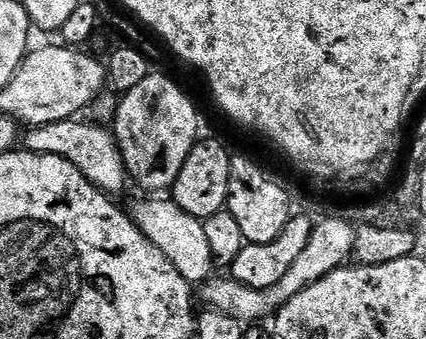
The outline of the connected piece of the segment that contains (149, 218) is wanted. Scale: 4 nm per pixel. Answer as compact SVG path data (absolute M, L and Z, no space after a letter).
M169 198L151 199L154 199L151 203L134 203L128 207L130 218L140 229L140 233L144 233L144 237L148 237L148 241L152 241L152 245L156 245L156 249L160 249L160 253L164 253L164 257L168 257L168 261L172 261L176 269L180 269L184 281L191 285L205 284L215 274L216 264L208 246L202 220L184 213L184 209L177 207Z

